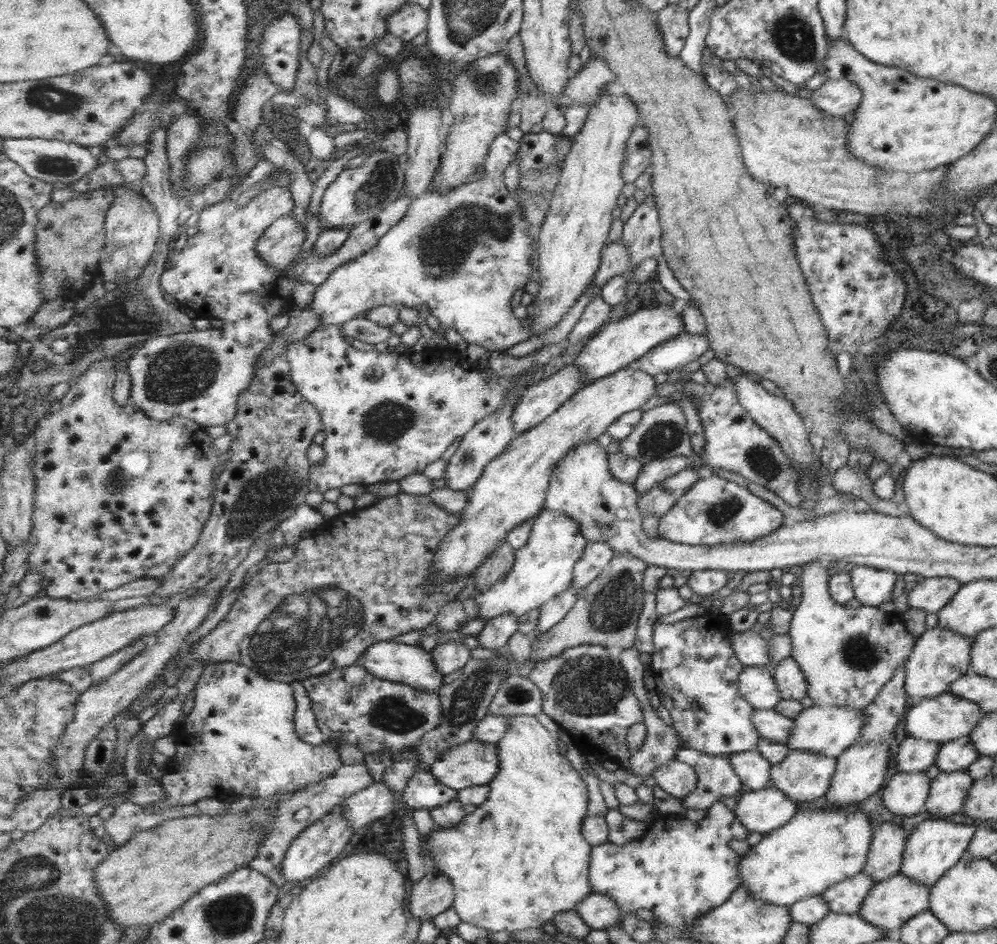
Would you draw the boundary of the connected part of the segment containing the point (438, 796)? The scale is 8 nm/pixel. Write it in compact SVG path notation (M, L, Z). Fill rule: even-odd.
M431 771L417 772L404 792L404 802L416 809L432 809L455 800L459 801L459 790L440 783Z

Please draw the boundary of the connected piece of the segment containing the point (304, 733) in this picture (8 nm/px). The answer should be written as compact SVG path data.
M292 681L291 686L298 702L294 722L299 738L313 746L324 744L327 738L317 724L316 714L312 705L313 700L311 700L305 685L301 681Z

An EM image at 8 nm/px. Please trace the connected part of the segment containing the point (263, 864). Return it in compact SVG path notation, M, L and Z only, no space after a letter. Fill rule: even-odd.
M355 762L352 766L342 765L327 780L319 781L309 785L306 789L299 790L293 793L291 798L286 797L277 808L273 808L271 813L273 813L275 828L267 836L263 834L263 842L259 846L259 856L255 860L251 860L248 866L266 874L279 888L283 888L287 884L287 877L283 873L283 860L285 860L290 844L299 836L299 833L323 815L331 813L331 810L339 808L345 802L345 798L349 798L351 794L355 794L359 790L365 790L371 784L375 784L375 778L371 776L371 772L366 770L362 763Z

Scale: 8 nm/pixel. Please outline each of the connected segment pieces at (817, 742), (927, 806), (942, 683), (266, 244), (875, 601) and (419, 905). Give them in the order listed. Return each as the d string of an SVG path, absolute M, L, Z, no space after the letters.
M813 705L795 715L785 745L789 747L789 750L809 751L823 756L836 757L859 738L859 730L863 728L863 722L865 722L863 709L855 710L845 705Z
M965 769L951 773L941 772L929 780L929 792L925 800L924 809L932 818L952 818L958 816L965 802L965 793L973 777Z
M937 625L928 629L915 639L911 655L903 666L905 696L915 701L925 697L931 698L947 691L947 686L951 682L968 672L969 652L973 638L960 636Z
M286 215L275 220L259 238L259 255L277 269L285 269L299 252L303 252L303 244L307 240L307 228L295 217Z
M855 565L849 574L854 604L877 607L898 593L894 572Z
M439 869L430 870L419 882L413 883L407 910L412 918L434 921L435 917L454 906L453 879Z

